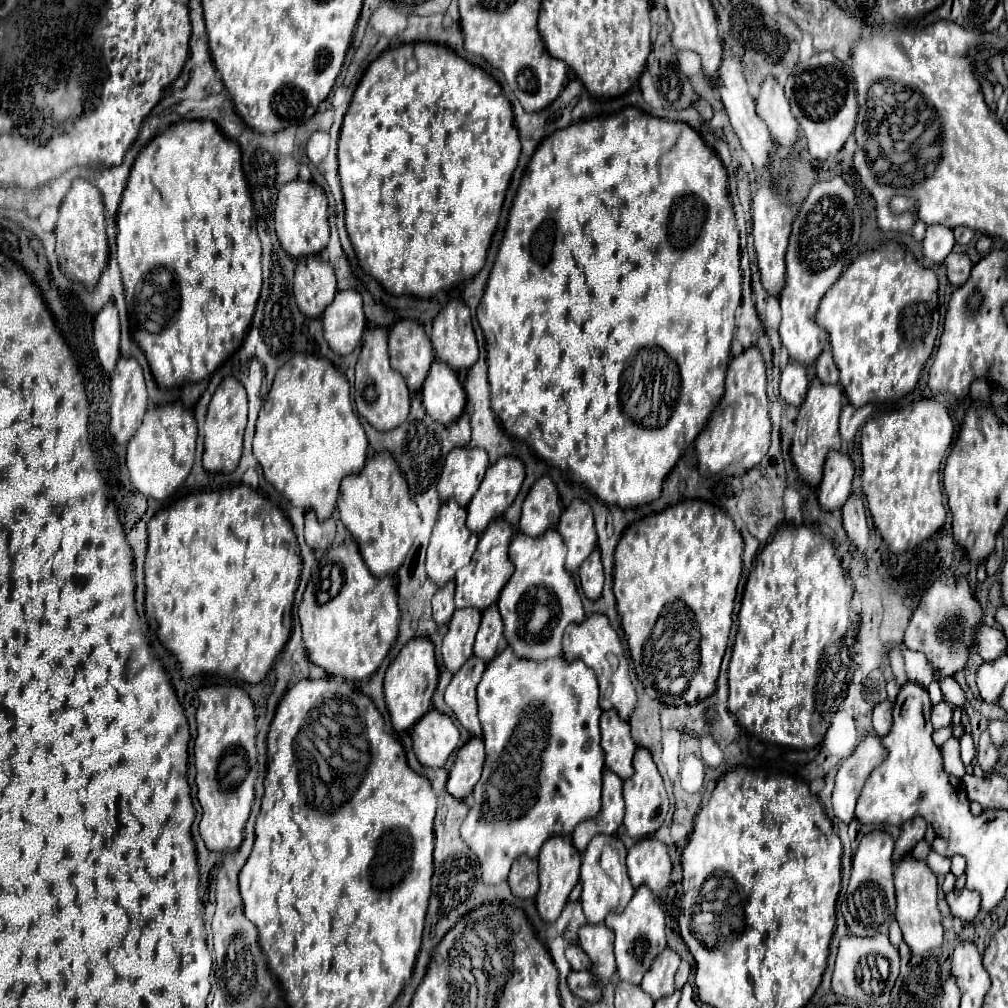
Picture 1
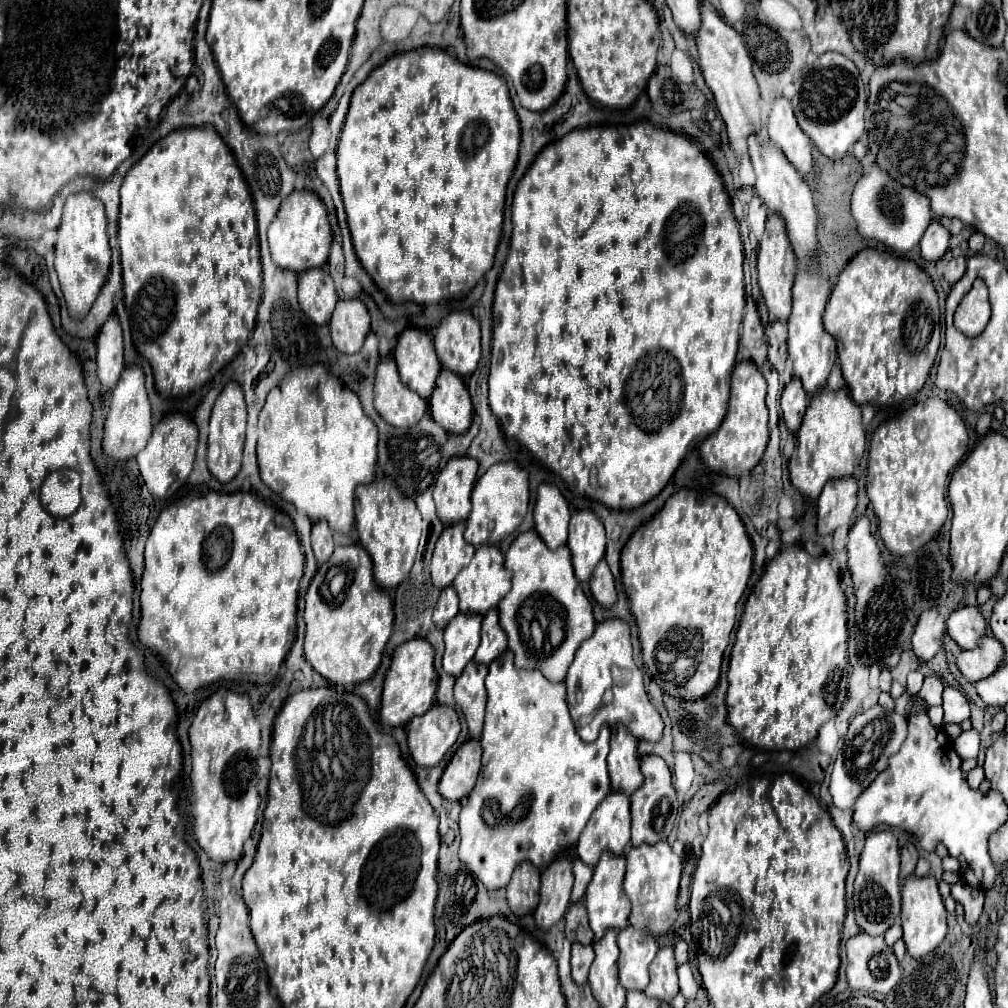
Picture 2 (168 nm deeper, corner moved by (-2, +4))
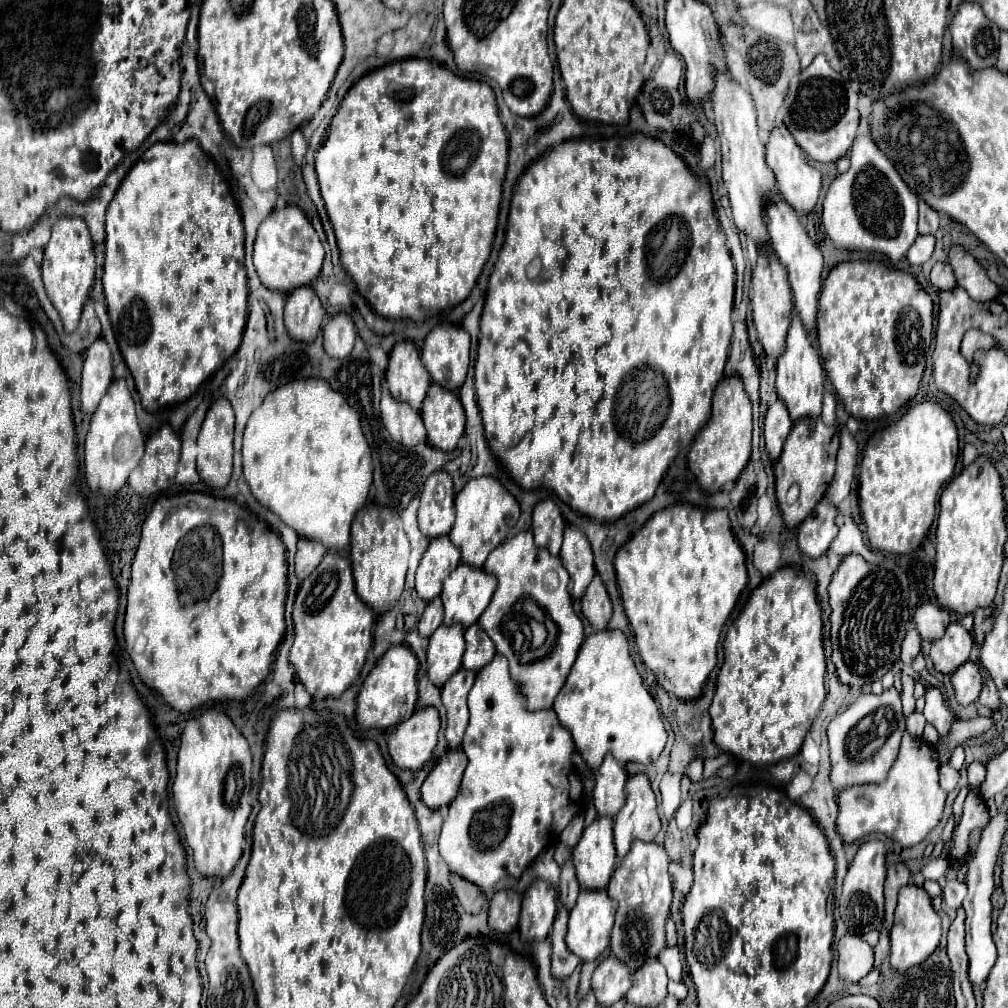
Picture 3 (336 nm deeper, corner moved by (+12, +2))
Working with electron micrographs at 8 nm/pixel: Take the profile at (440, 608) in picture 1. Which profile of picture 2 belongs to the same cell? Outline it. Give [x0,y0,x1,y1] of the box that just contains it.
[434,587,458,629]

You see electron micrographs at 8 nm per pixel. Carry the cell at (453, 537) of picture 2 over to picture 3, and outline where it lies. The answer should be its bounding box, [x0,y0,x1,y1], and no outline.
[416,537,460,603]

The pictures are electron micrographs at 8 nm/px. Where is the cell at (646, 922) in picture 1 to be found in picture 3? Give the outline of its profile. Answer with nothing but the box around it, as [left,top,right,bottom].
[590,955,632,1007]

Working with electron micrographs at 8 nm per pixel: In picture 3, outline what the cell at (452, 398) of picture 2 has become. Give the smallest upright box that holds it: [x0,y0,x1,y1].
[422,383,466,451]

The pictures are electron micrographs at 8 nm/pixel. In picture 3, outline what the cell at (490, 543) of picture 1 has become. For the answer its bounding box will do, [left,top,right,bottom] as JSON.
[442,563,496,625]

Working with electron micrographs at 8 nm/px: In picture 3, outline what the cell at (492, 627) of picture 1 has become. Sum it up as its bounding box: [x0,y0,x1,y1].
[462,625,496,671]

